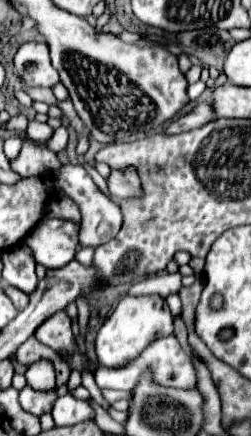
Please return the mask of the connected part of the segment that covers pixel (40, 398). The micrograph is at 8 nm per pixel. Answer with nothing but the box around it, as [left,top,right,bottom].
[18,388,56,416]

